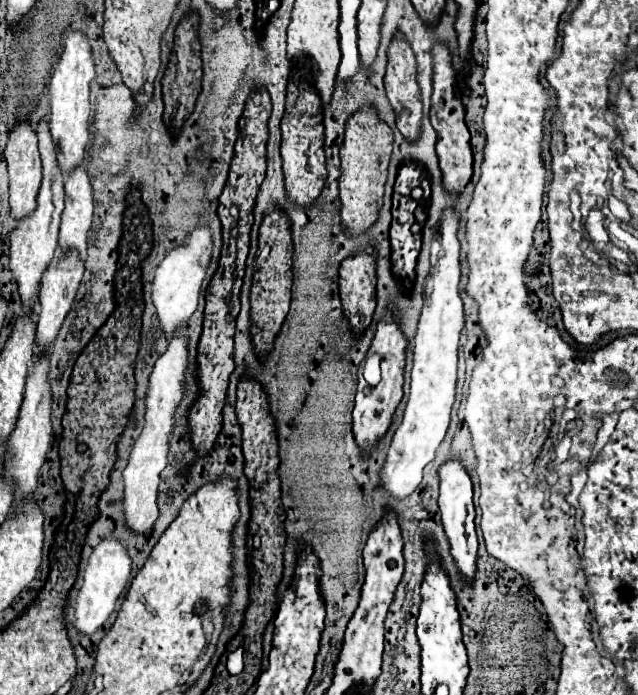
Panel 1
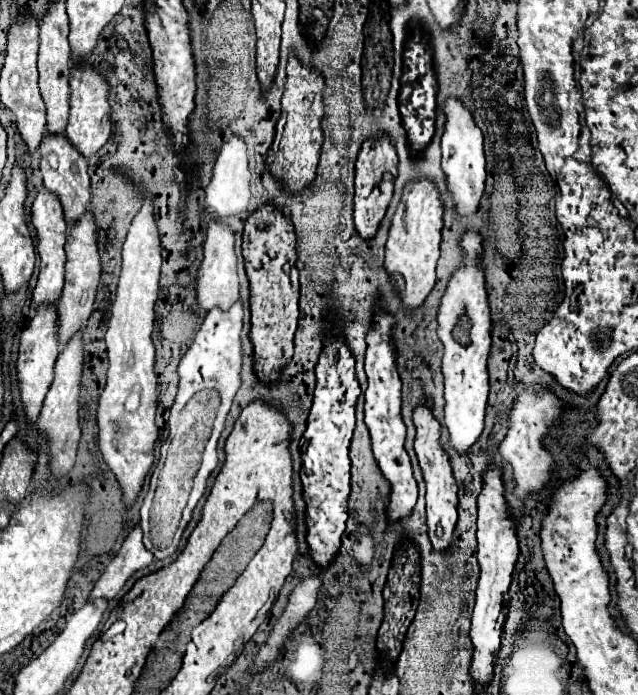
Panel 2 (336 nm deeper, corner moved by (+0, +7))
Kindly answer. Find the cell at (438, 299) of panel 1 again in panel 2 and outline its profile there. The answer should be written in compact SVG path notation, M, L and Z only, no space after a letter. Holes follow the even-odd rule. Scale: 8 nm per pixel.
M447 97L441 105L447 117L445 131L441 137L441 151L443 151L443 171L449 181L449 191L455 201L455 211L461 217L469 217L477 211L479 199L485 189L485 153L483 153L483 133L473 121L471 109L463 105L459 97Z

